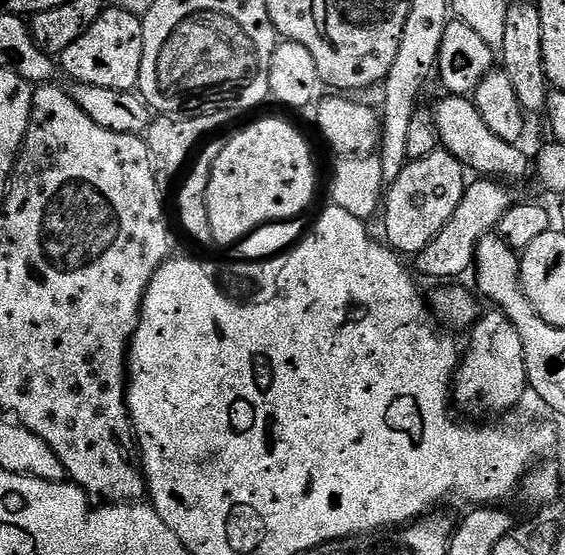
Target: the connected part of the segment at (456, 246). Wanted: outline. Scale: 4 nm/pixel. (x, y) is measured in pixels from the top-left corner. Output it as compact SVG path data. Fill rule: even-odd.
M474 179L467 184L460 207L456 207L456 215L444 223L444 231L440 231L440 235L436 235L436 239L432 239L424 251L416 254L418 269L424 276L458 279L466 268L469 270L475 264L477 245L485 236L497 230L500 219L504 219L511 205L515 204L516 197L505 187L498 179Z

